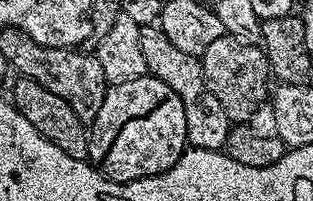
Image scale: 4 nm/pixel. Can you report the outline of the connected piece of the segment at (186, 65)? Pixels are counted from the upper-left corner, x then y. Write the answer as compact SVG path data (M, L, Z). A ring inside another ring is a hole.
M140 26L141 53L145 57L145 65L149 74L165 81L177 97L181 97L181 105L185 105L185 129L187 142L197 149L223 151L227 146L227 138L233 126L232 119L227 116L225 109L221 109L221 101L209 93L209 85L205 85L203 76L203 61L198 55L190 55L182 49L177 49L169 37L160 31L158 26Z

